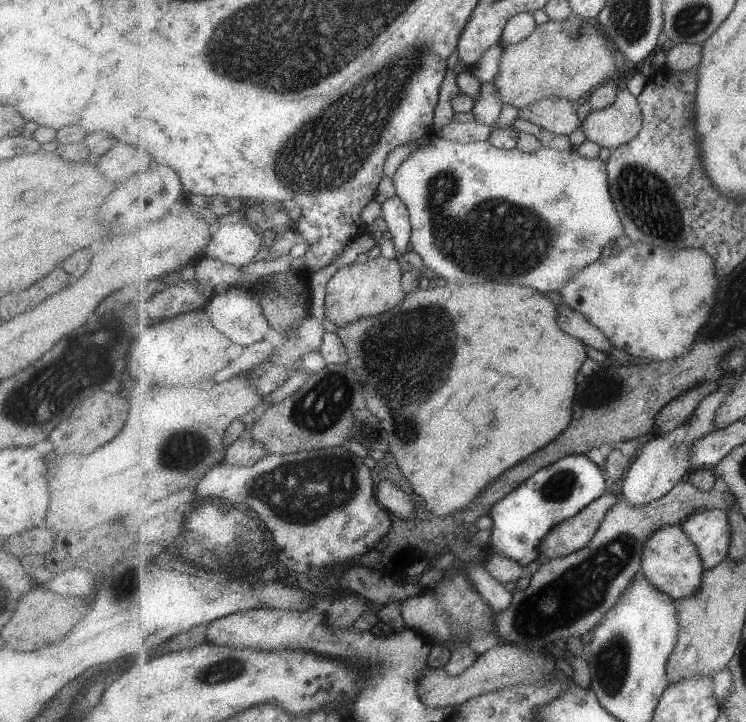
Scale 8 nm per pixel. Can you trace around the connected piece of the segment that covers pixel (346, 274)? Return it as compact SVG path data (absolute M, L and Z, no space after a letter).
M383 256L369 258L364 263L354 261L340 268L326 285L325 317L340 329L355 324L357 320L389 312L405 300L405 290L401 286L402 275L397 260L389 260Z

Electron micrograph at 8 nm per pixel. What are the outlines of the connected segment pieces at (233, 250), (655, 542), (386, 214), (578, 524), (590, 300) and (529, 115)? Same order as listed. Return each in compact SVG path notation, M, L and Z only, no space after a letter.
M222 219L214 227L215 233L207 247L208 256L238 269L253 263L253 256L257 256L264 243L263 235L249 227L245 223L231 224Z
M680 525L663 526L661 530L651 534L651 538L645 542L645 548L643 548L641 566L642 572L655 584L655 588L674 600L687 598L699 592L703 586L706 571L697 544L687 536L687 532Z
M399 195L389 198L381 205L381 215L392 234L397 256L405 257L408 253L407 244L410 243L412 234L412 222L407 205L399 198Z
M608 490L601 498L594 500L588 507L581 510L579 514L557 524L557 527L553 528L553 531L541 542L543 557L552 559L567 556L585 548L597 534L609 510L619 500L620 498Z
M631 244L631 246L623 248L619 254L615 254L615 256L601 256L596 263L589 264L581 272L577 272L577 276L573 276L573 280L569 280L569 284L565 284L565 288L561 288L560 294L571 308L575 308L581 314L585 314L591 324L603 330L613 346L621 348L621 350L624 350L629 355L641 356L641 358L649 358L651 361L661 362L683 358L683 356L687 356L693 350L700 332L704 330L705 324L709 324L709 320L713 317L711 316L711 312L713 312L713 308L715 307L713 304L717 304L717 290L719 288L721 288L721 280L716 274L716 260L705 249L685 248L665 250L661 247L649 246L649 244Z
M543 99L519 109L518 116L549 132L568 135L582 126L581 116L577 112L578 105L571 100Z

